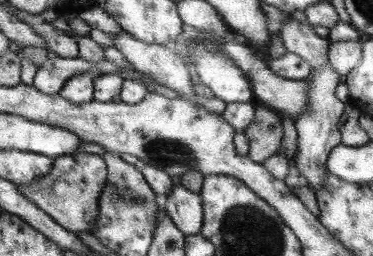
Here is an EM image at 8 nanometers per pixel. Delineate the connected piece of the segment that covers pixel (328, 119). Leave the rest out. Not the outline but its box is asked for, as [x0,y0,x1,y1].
[293,63,345,192]

